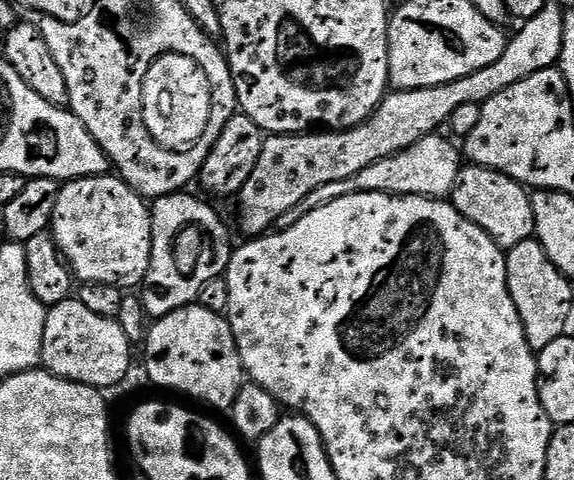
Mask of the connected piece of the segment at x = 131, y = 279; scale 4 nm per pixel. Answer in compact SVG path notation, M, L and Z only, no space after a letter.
M117 175L65 181L58 190L49 231L79 281L108 282L134 290L148 274L152 254L150 204Z

